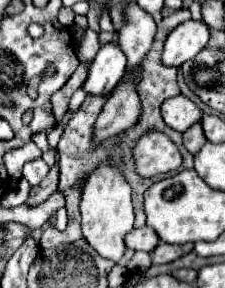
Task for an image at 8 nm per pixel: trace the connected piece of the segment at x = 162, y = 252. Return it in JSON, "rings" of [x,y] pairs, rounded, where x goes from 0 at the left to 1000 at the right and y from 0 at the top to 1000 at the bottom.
{"rings":[[[707,844],[698,865],[671,878],[680,885],[680,920],[724,920],[724,913],[760,913],[813,885],[831,885],[858,865],[858,844],[822,844],[822,851],[751,851],[751,844]]]}

